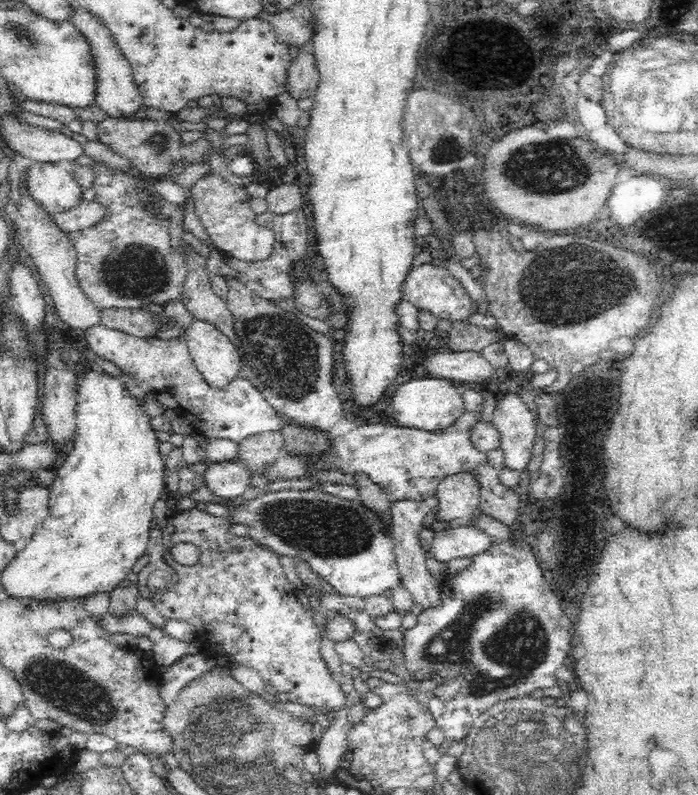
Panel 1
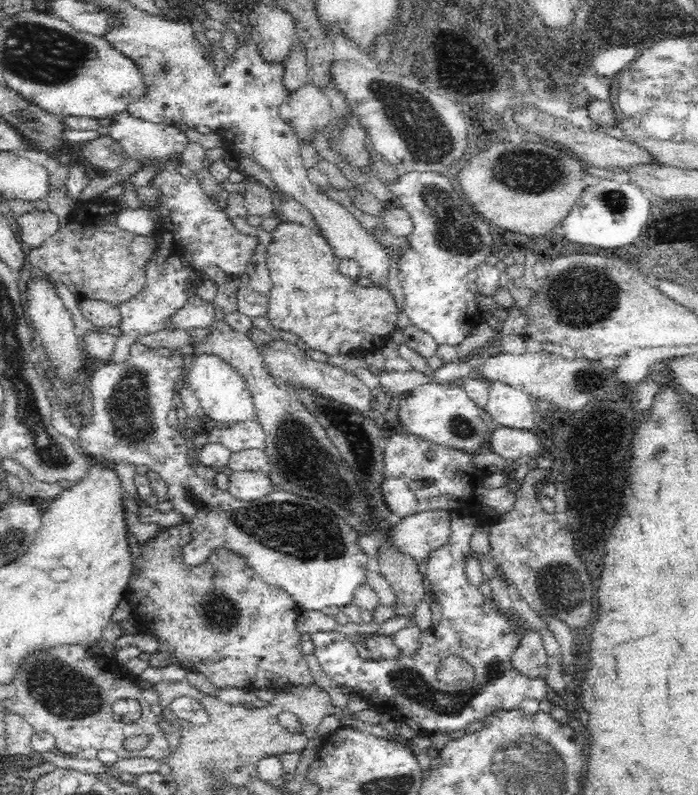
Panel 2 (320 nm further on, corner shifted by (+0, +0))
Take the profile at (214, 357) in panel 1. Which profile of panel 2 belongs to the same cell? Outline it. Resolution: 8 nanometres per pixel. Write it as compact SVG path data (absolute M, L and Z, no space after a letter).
M216 354L194 355L192 366L188 372L188 384L199 400L205 416L218 421L243 421L256 418L254 414L253 397L246 386L245 377L236 367L225 362Z

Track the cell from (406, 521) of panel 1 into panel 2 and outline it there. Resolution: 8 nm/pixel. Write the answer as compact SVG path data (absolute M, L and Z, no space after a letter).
M387 476L382 482L382 488L388 508L400 518L407 518L420 510L416 495L403 480Z

